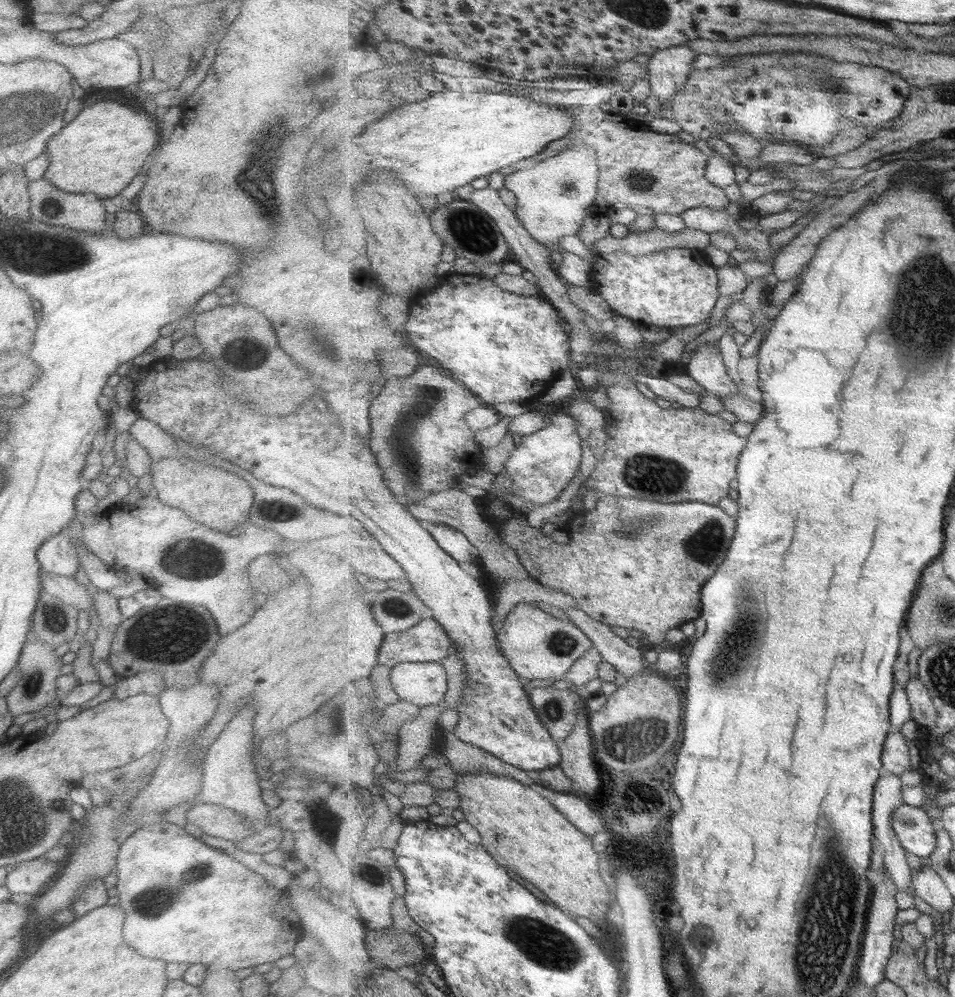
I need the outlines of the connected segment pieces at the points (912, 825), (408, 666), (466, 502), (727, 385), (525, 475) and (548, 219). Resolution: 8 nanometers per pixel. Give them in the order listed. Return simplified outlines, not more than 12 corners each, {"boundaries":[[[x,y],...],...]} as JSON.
{"boundaries":[[[903,804],[893,823],[907,851],[923,860],[939,845],[926,808]],[[401,662],[390,680],[420,708],[446,700],[441,662]],[[453,487],[407,504],[423,523],[466,534],[491,574],[534,579],[480,500]],[[713,342],[698,346],[690,374],[720,399],[739,392]],[[555,412],[506,473],[532,508],[555,502],[584,458],[579,421]],[[577,144],[506,178],[542,244],[582,233],[599,195]]]}

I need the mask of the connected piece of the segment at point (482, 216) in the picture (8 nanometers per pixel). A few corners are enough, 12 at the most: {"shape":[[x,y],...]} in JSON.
{"shape":[[470,200],[439,205],[435,232],[458,257],[507,262],[496,219]]}

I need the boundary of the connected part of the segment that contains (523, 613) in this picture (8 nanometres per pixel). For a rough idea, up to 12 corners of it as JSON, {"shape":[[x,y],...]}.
{"shape":[[519,604],[498,637],[522,683],[566,679],[593,640]]}

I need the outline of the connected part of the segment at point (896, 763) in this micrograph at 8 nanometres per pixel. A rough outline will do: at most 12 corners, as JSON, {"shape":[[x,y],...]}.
{"shape":[[901,732],[885,744],[884,766],[898,776],[916,770]]}

